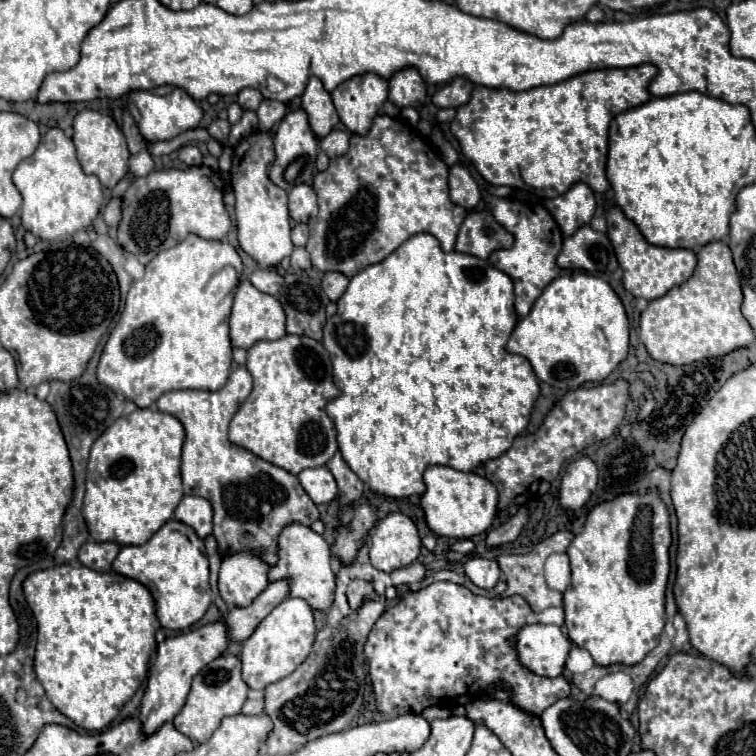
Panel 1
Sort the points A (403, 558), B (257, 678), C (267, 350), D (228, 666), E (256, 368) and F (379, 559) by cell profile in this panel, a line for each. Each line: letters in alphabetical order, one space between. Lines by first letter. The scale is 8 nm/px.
A F
B
C E
D

